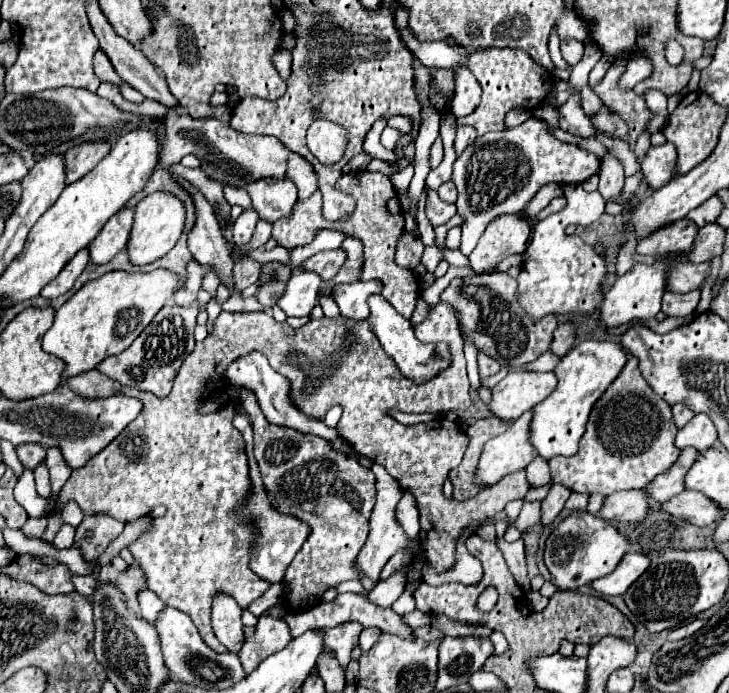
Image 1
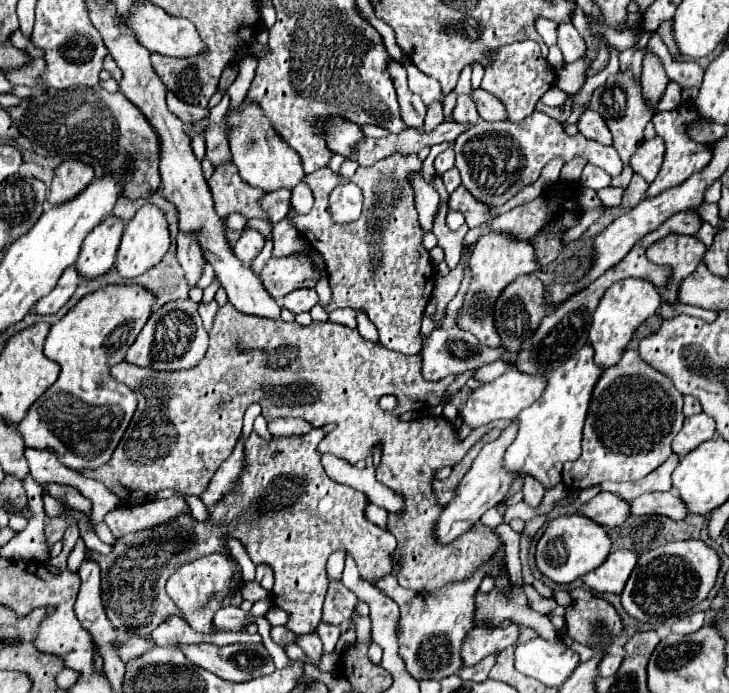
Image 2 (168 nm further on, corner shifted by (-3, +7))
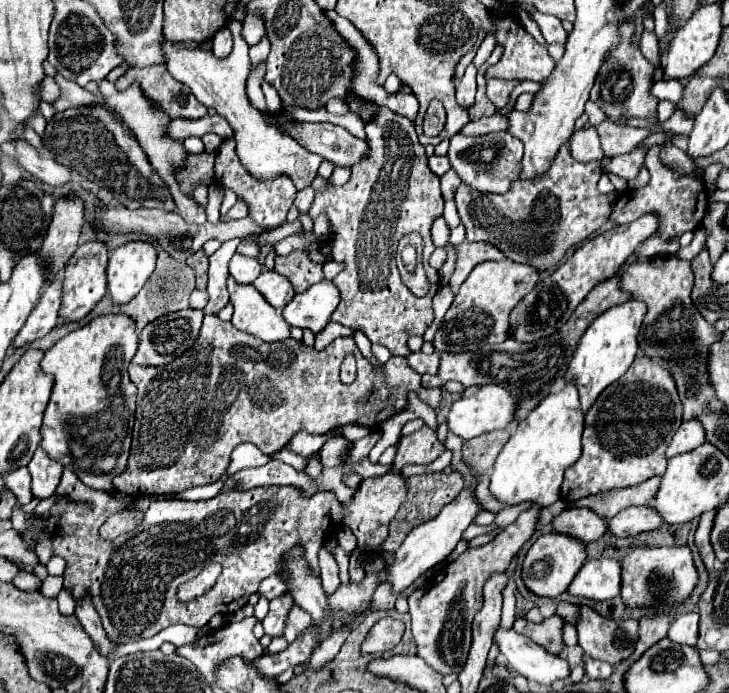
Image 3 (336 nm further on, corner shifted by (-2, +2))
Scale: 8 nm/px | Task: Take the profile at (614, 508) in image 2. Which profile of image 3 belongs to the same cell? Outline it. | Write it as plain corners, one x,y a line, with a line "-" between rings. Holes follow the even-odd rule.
567,508
553,518
551,526
553,532
567,534
585,544
599,540
607,532
607,522
603,522
603,518
595,518
587,508

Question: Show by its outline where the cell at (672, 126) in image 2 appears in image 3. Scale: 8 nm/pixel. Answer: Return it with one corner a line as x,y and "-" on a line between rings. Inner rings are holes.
651,146
651,150
645,156
645,164
647,164
647,170
651,174
649,184
639,188
639,190
625,190
623,194
619,194
619,198
613,206
613,212
609,216
609,220
615,224
629,224
629,222
641,218
643,214
659,216
659,226
657,226
655,234
651,238
647,238
641,244
641,248
637,248
637,252
635,252
637,260
675,254
679,250
681,234
695,230
707,212
707,190
705,190
705,184
701,180
703,170
699,170
697,176
675,174
673,170
669,170
661,164
659,146

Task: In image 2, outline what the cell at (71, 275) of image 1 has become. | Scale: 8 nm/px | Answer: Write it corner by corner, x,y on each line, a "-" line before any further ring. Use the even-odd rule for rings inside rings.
70,265
70,267
62,273
58,285
56,285
46,297
42,297
42,299
36,303
34,309
36,309
38,313
44,313
44,315
46,315
46,313
56,313
56,311
72,297
72,293
76,291
78,283
80,283
80,273
78,273
76,265

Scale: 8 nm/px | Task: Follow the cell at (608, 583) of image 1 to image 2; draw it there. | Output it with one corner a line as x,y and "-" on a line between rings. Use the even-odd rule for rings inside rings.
630,549
612,551
608,559
598,569
584,575
582,581
592,591
598,591
598,593
622,593
636,563
638,563
638,553

